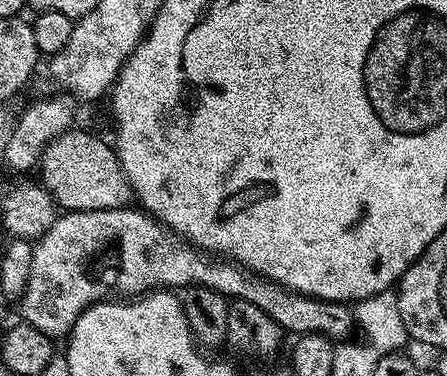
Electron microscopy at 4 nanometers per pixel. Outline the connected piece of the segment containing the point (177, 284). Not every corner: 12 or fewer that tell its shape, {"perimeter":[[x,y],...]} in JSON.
{"perimeter":[[133,206],[62,211],[20,319],[65,338],[110,294],[210,288],[344,342],[348,303],[194,248]]}

